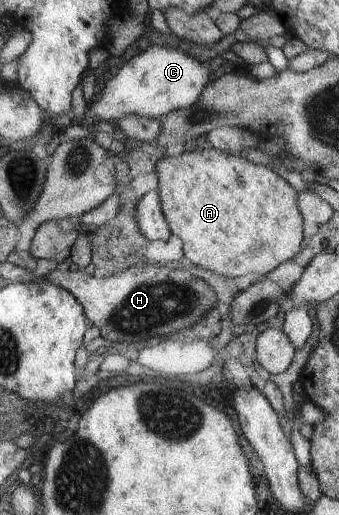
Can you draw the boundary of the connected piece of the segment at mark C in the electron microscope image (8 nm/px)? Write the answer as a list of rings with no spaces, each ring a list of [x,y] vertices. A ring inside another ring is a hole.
[[[160,45],[147,47],[131,61],[127,61],[110,79],[99,97],[91,105],[91,115],[99,121],[115,121],[130,114],[146,118],[160,118],[173,110],[193,105],[207,85],[213,68],[197,61],[189,54]]]

